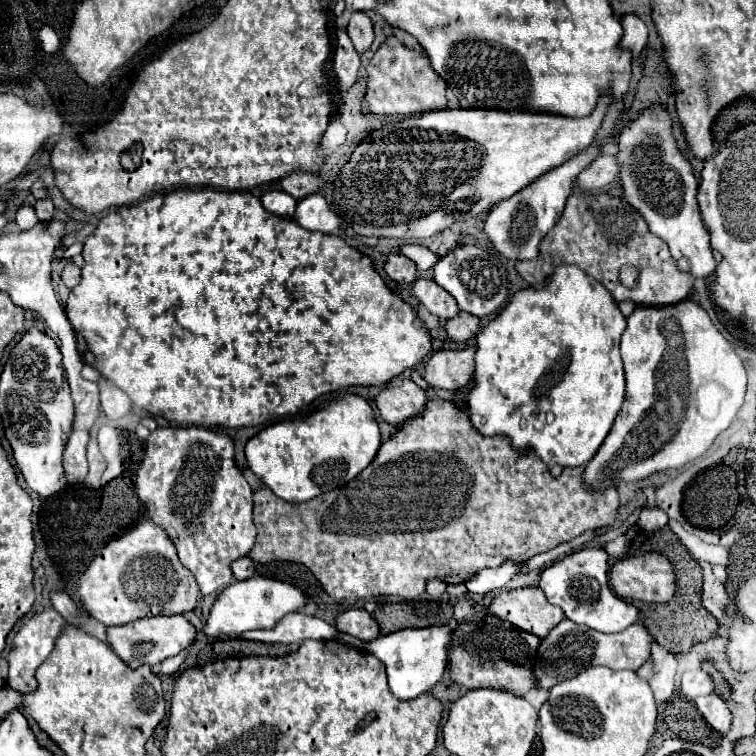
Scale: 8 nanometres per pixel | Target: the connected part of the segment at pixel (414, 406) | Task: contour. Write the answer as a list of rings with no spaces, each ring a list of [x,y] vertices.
[[[404,380],[400,386],[388,386],[376,396],[382,418],[392,426],[402,426],[406,420],[422,414],[426,402],[426,392],[412,380]]]

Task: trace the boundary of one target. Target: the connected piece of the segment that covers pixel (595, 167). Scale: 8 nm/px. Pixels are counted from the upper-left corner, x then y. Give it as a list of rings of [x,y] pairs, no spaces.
[[[598,156],[590,168],[582,170],[576,184],[584,190],[600,190],[618,178],[618,162],[614,156]]]

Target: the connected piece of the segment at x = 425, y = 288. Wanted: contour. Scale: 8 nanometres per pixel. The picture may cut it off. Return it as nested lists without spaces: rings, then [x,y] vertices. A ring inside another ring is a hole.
[[[418,278],[412,284],[410,292],[418,302],[422,302],[440,320],[454,318],[460,312],[458,306],[456,306],[456,300],[452,300],[452,296],[448,296],[448,292],[444,292],[444,288],[440,288],[434,280]]]

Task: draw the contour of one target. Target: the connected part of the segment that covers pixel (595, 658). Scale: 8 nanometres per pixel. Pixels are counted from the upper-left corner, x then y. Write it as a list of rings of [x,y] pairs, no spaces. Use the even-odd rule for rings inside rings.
[[[564,618],[552,632],[540,640],[540,650],[536,650],[534,660],[534,676],[536,686],[540,690],[550,690],[554,684],[578,676],[584,666],[608,666],[612,670],[638,670],[650,658],[650,646],[654,638],[642,624],[632,624],[624,632],[618,634],[602,634],[580,626],[568,618]]]

